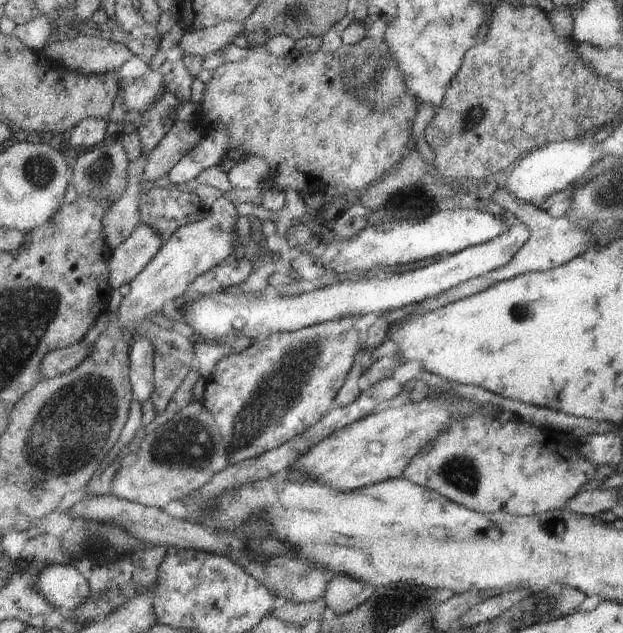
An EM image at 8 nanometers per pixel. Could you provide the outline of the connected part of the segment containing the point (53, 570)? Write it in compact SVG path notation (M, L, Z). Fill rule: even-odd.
M71 563L45 567L38 577L38 586L53 605L69 614L79 610L92 594L90 580L85 579Z

